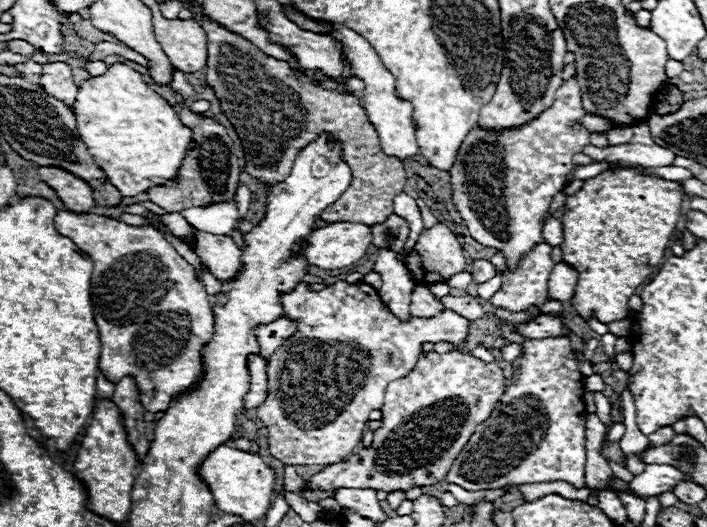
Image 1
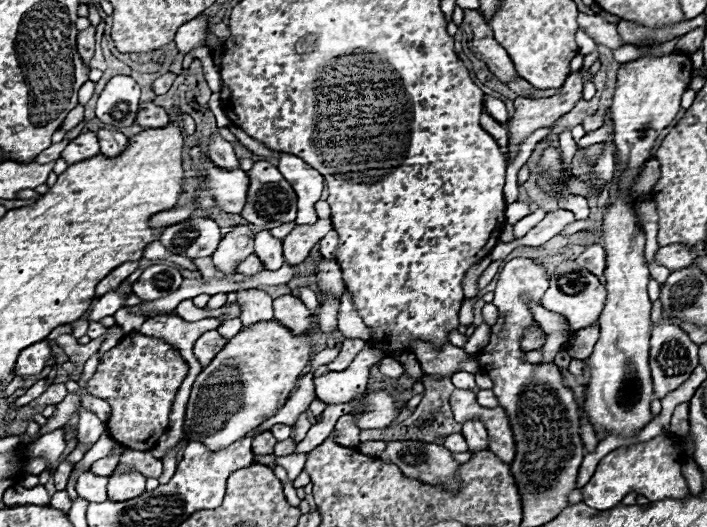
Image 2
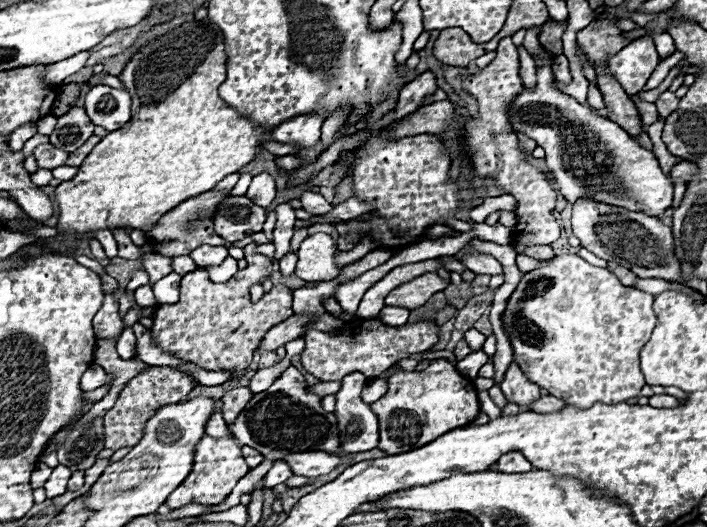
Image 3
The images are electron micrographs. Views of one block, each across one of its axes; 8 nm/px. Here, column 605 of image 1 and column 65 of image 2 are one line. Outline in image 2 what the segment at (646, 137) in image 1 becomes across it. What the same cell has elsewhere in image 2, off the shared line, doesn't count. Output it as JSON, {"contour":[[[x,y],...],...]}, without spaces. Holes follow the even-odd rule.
{"contour":[[[92,132],[80,134],[78,138],[74,138],[62,152],[62,160],[66,160],[68,164],[76,164],[82,160],[88,160],[92,156],[100,154],[100,144],[98,144],[98,136]]]}

